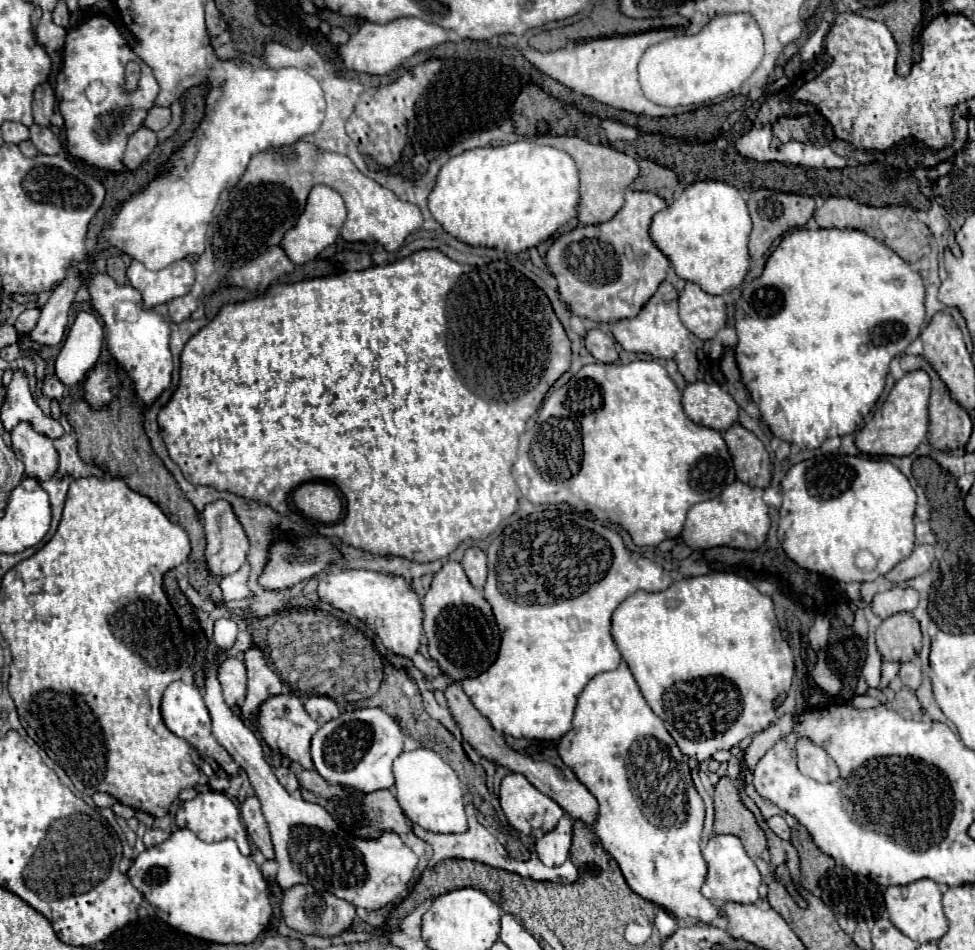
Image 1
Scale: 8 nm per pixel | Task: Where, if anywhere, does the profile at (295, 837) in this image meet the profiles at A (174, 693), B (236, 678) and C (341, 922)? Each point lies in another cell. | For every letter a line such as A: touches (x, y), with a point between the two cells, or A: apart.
A: touches (215, 736)
B: touches (221, 691)
C: touches (321, 890)

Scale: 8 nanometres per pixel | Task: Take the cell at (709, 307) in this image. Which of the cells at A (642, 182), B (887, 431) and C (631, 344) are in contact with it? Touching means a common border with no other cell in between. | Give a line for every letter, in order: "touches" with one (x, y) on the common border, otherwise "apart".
A: apart
B: apart
C: touches (681, 319)

